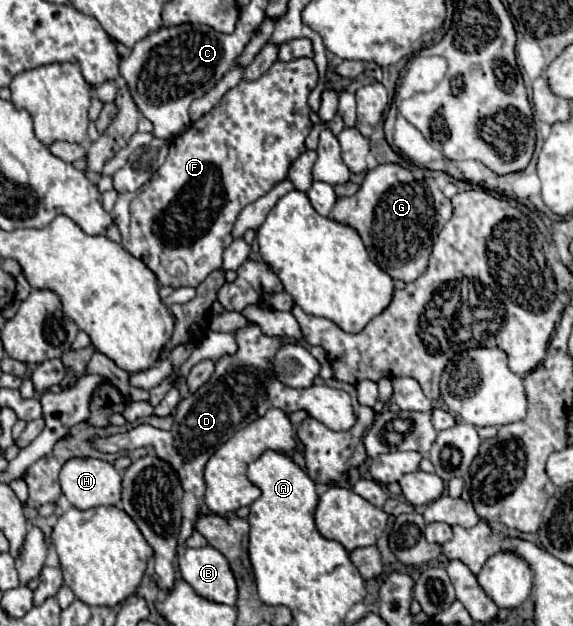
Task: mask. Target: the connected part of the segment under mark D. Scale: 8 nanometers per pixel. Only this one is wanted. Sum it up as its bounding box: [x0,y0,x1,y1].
[93,324,357,498]

